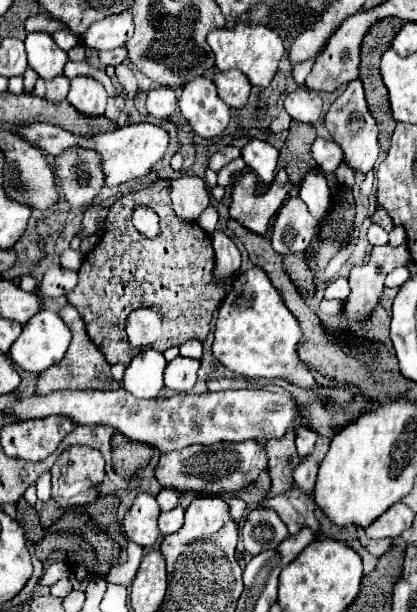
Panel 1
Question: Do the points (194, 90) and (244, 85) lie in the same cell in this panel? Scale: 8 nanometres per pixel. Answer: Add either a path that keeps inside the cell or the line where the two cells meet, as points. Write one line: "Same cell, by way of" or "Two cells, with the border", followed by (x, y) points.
Two cells, with the border (212, 79), (217, 88), (217, 95), (233, 109)

